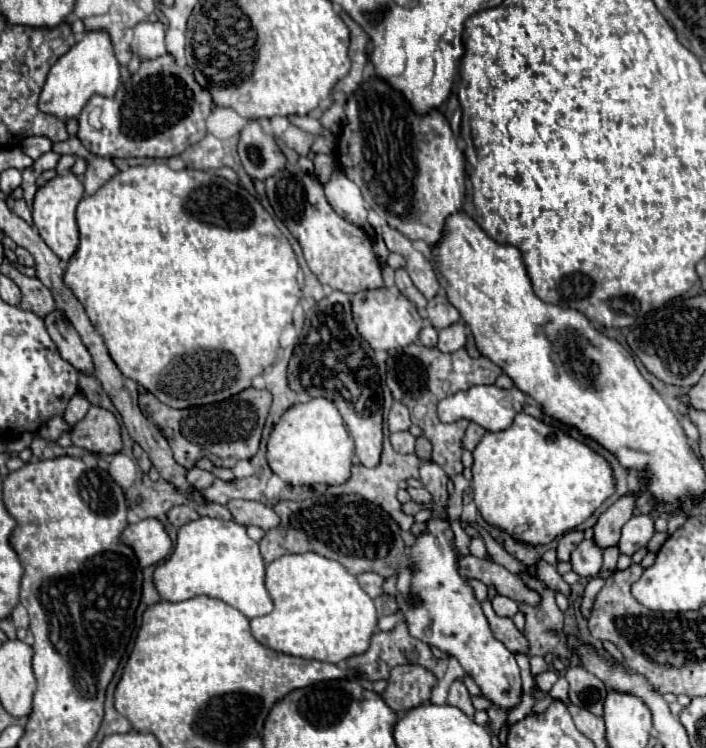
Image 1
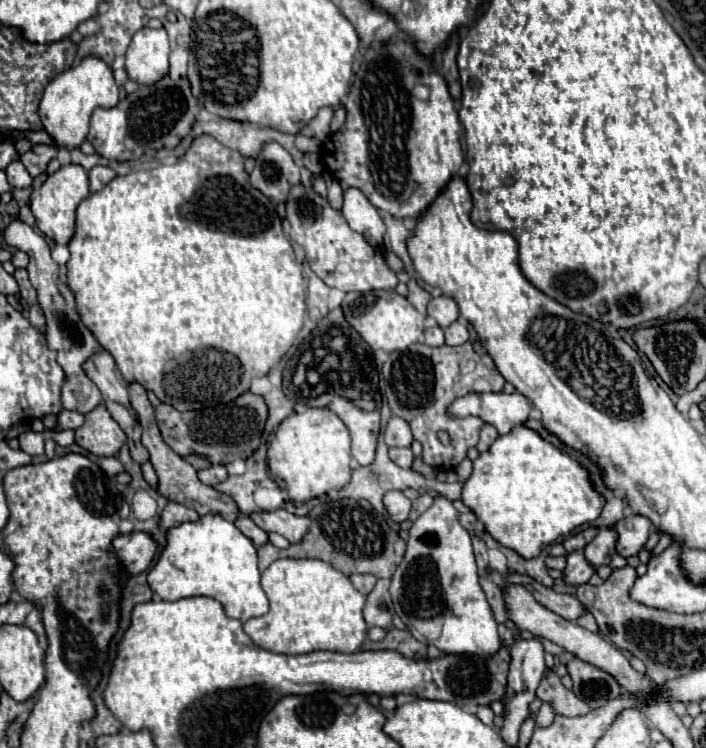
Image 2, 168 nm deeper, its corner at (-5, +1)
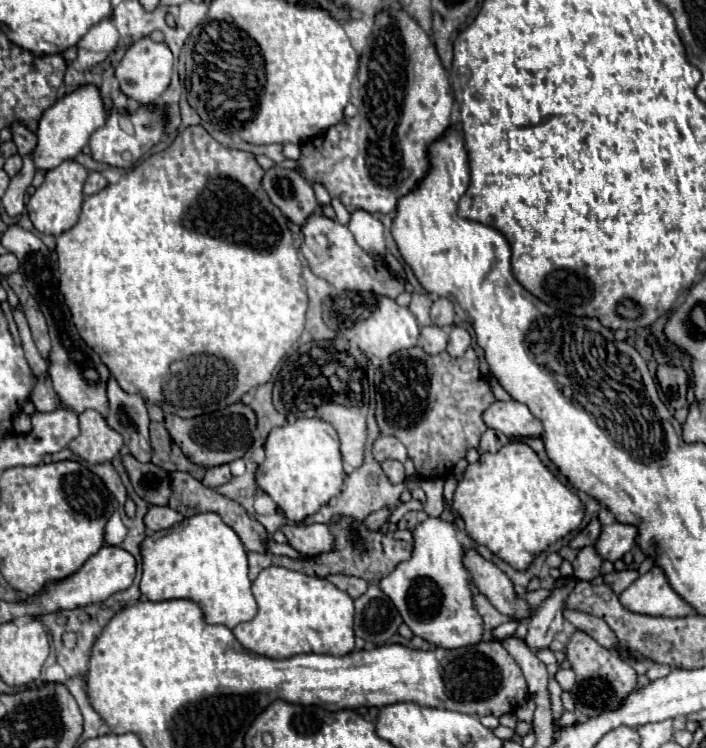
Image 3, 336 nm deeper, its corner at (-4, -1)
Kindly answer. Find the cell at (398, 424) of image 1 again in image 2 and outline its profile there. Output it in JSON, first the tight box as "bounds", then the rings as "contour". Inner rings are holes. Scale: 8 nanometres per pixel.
{"bounds":[385,416,413,448],"contour":[[[393,416],[385,428],[385,444],[389,448],[393,446],[401,446],[401,448],[409,448],[413,442],[413,434],[409,424],[403,418]]]}

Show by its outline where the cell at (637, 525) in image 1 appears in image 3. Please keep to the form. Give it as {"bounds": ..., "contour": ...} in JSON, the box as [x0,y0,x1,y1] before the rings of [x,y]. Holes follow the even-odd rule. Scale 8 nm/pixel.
{"bounds":[596,522,638,562],"contour":[[[614,522],[614,524],[602,528],[602,534],[600,534],[598,542],[596,542],[596,550],[604,560],[616,562],[626,552],[632,550],[632,546],[636,544],[636,536],[638,536],[636,526]]]}

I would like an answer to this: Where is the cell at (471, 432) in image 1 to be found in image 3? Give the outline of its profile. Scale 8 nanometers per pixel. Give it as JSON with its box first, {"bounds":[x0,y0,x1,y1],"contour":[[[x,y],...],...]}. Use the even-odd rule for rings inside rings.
{"bounds":[478,428,510,452],"contour":[[[488,428],[488,430],[482,434],[482,440],[480,440],[478,452],[496,452],[496,450],[500,450],[508,440],[510,440],[510,438],[504,436],[502,432]]]}

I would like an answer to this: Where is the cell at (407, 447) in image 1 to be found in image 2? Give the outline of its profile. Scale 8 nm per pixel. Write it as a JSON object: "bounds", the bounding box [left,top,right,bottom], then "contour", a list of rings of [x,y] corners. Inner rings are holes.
{"bounds":[389,448,413,468],"contour":[[[389,448],[389,458],[401,468],[411,468],[413,462],[411,448]]]}

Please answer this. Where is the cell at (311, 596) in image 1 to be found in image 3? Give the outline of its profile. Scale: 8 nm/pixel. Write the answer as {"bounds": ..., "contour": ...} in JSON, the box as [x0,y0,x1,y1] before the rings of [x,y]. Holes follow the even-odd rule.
{"bounds":[232,566,354,658],"contour":[[[272,566],[264,568],[258,578],[252,582],[252,592],[258,602],[258,614],[244,624],[238,624],[232,632],[250,652],[268,656],[268,658],[290,658],[304,652],[344,656],[354,650],[354,600],[346,592],[338,590],[332,582],[320,576],[306,576],[288,568]]]}

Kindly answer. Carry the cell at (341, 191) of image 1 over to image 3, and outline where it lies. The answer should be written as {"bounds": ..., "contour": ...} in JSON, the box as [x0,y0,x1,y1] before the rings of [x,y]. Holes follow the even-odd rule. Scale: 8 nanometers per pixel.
{"bounds":[348,210,386,260],"contour":[[[354,210],[348,222],[350,232],[354,234],[356,242],[376,260],[384,258],[386,254],[386,240],[384,240],[384,226],[366,210]]]}

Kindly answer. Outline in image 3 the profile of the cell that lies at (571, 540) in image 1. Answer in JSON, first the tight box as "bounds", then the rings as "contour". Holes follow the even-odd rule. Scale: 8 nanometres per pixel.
{"bounds":[570,520,600,550],"contour":[[[592,520],[592,522],[570,542],[570,546],[572,546],[574,550],[580,550],[580,548],[584,548],[584,546],[592,546],[592,544],[596,544],[598,536],[600,536],[600,522],[598,522],[598,520]]]}

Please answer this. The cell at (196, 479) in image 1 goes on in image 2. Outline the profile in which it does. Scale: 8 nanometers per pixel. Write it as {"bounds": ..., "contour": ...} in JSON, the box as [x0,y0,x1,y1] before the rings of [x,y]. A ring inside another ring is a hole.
{"bounds":[199,466,229,486],"contour":[[[211,466],[211,468],[205,468],[205,470],[201,470],[199,472],[199,480],[203,482],[203,484],[209,484],[209,486],[217,486],[219,482],[223,482],[225,478],[229,476],[229,472],[227,472],[227,466]]]}

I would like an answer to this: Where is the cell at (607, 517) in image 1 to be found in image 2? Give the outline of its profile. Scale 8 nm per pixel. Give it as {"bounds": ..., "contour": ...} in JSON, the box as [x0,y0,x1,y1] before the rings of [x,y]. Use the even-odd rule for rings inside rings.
{"bounds":[583,528,617,568],"contour":[[[613,528],[599,530],[599,534],[585,546],[583,556],[587,558],[587,562],[593,568],[609,564],[613,552],[615,552],[615,542],[617,542],[617,532]]]}

